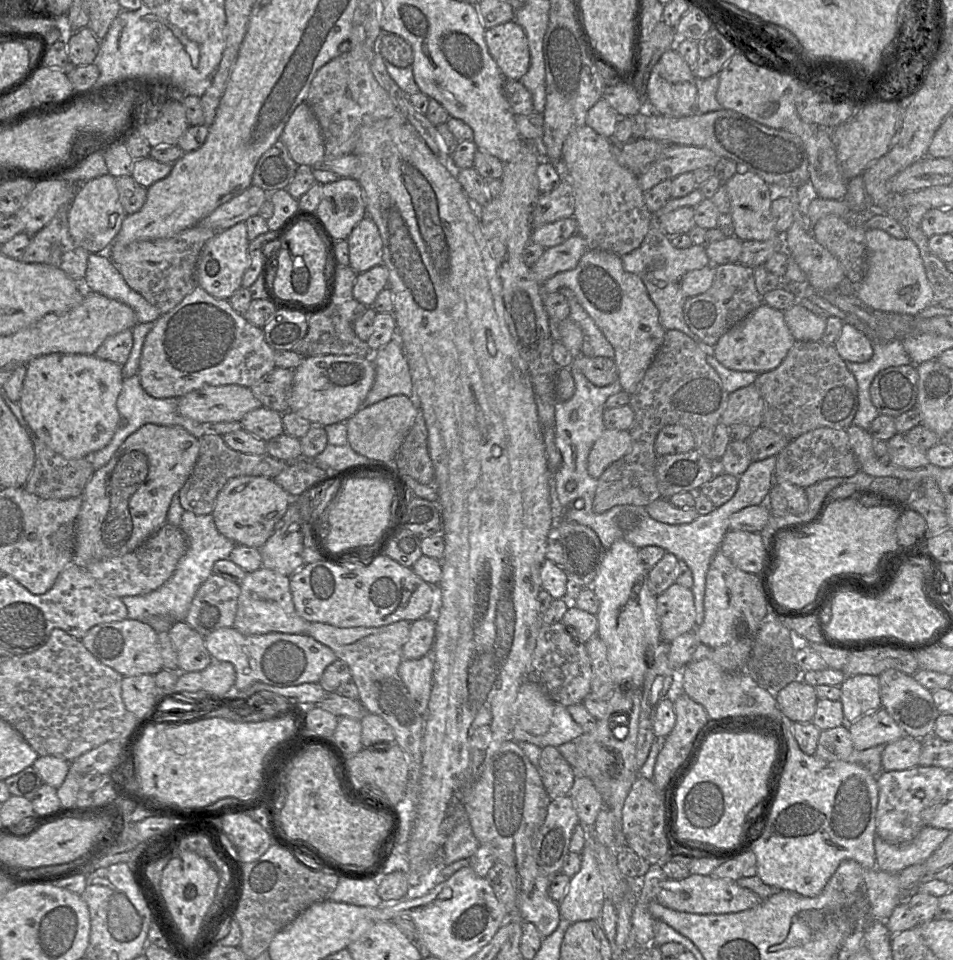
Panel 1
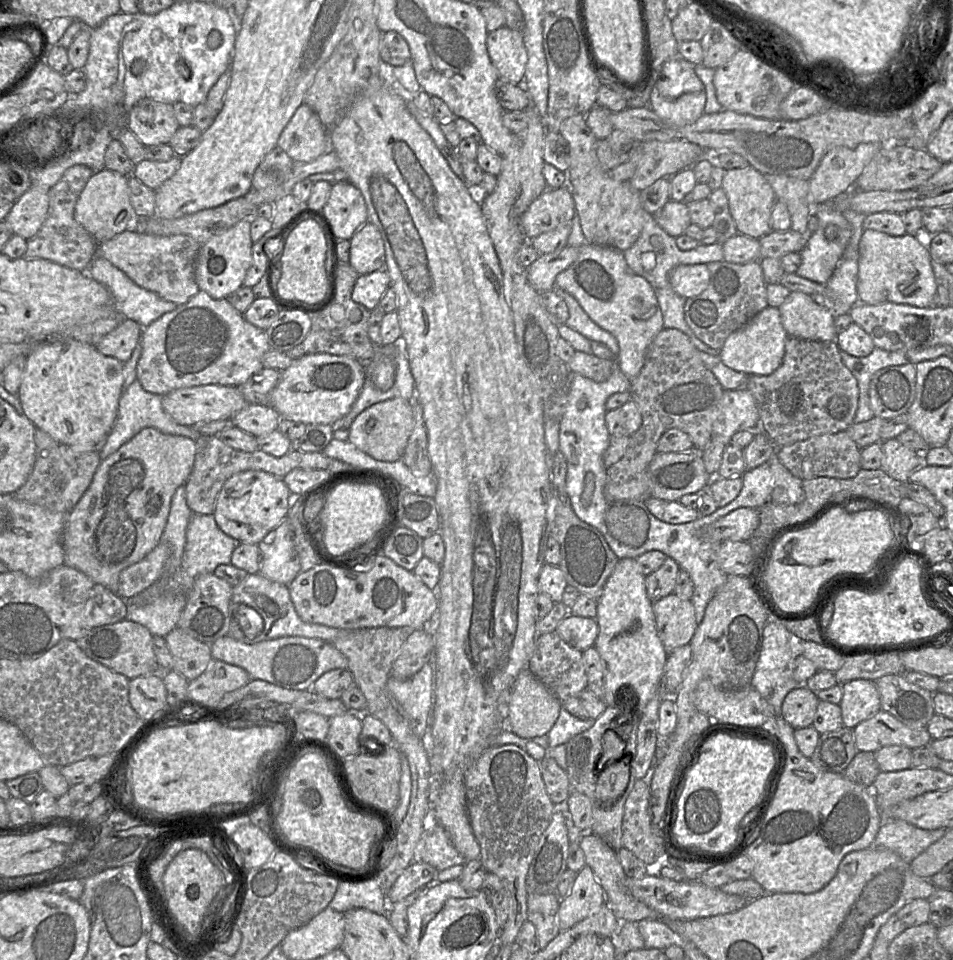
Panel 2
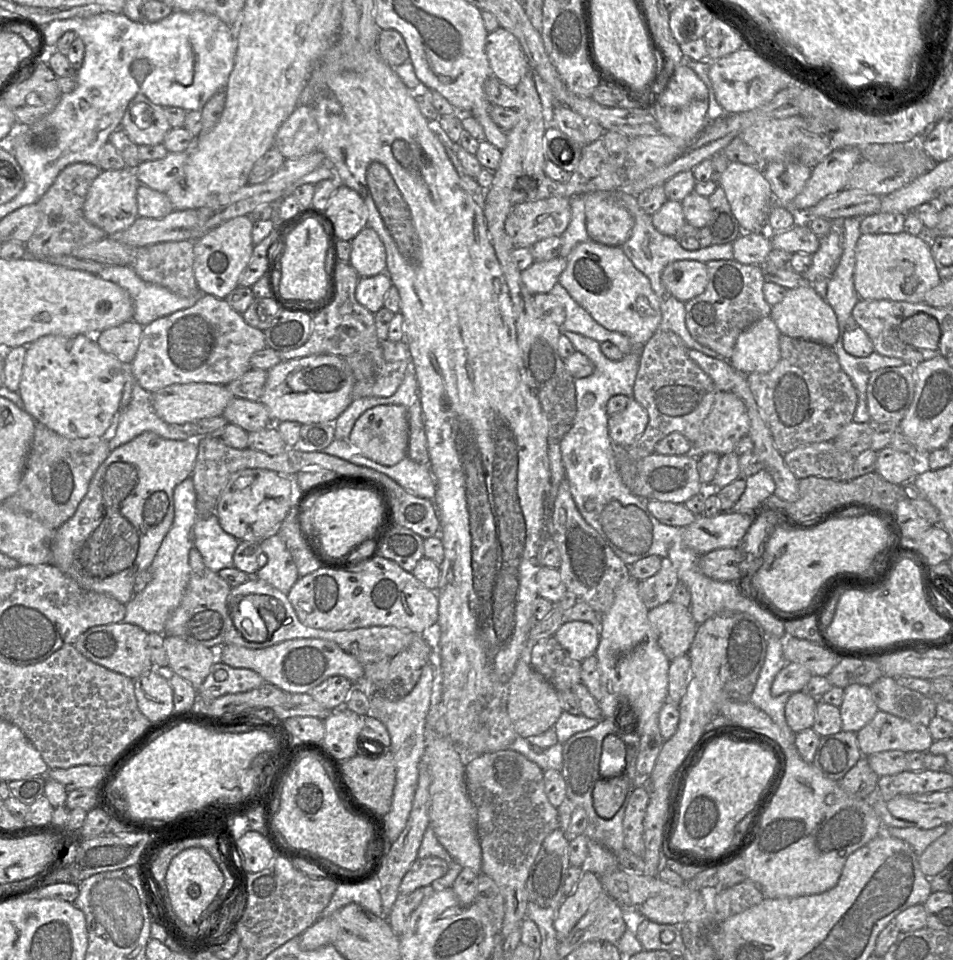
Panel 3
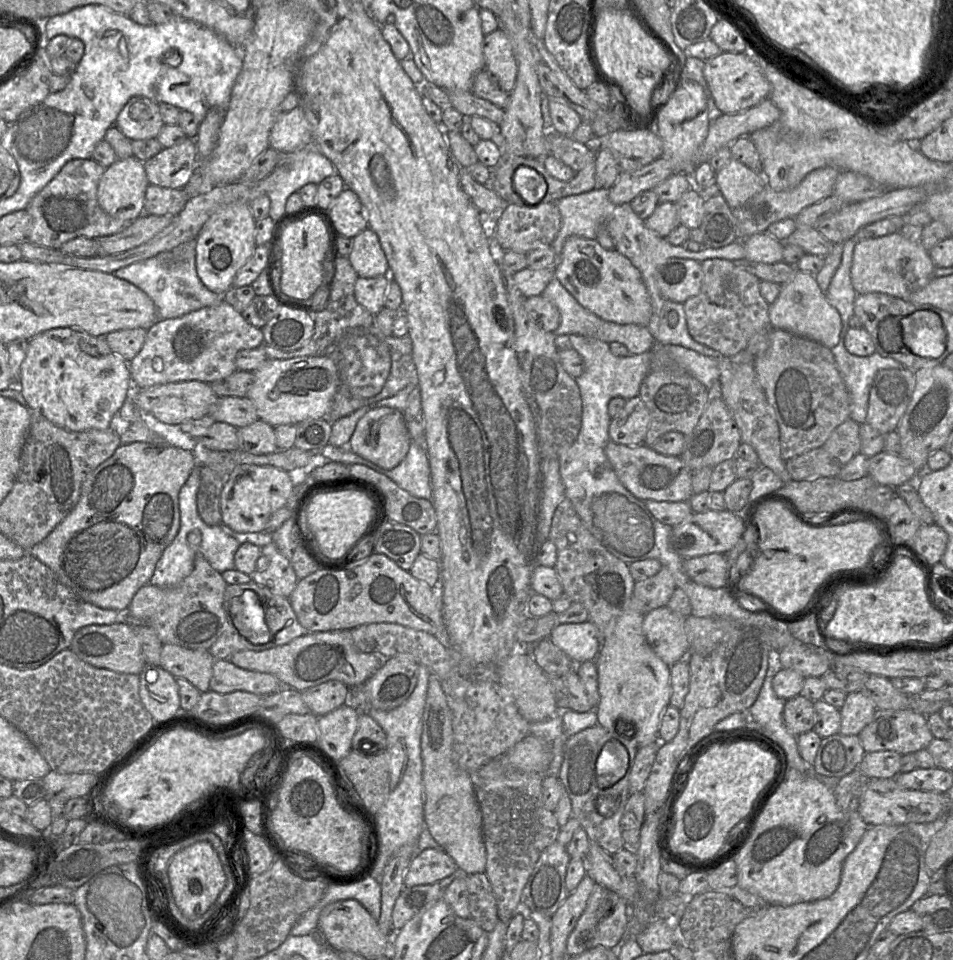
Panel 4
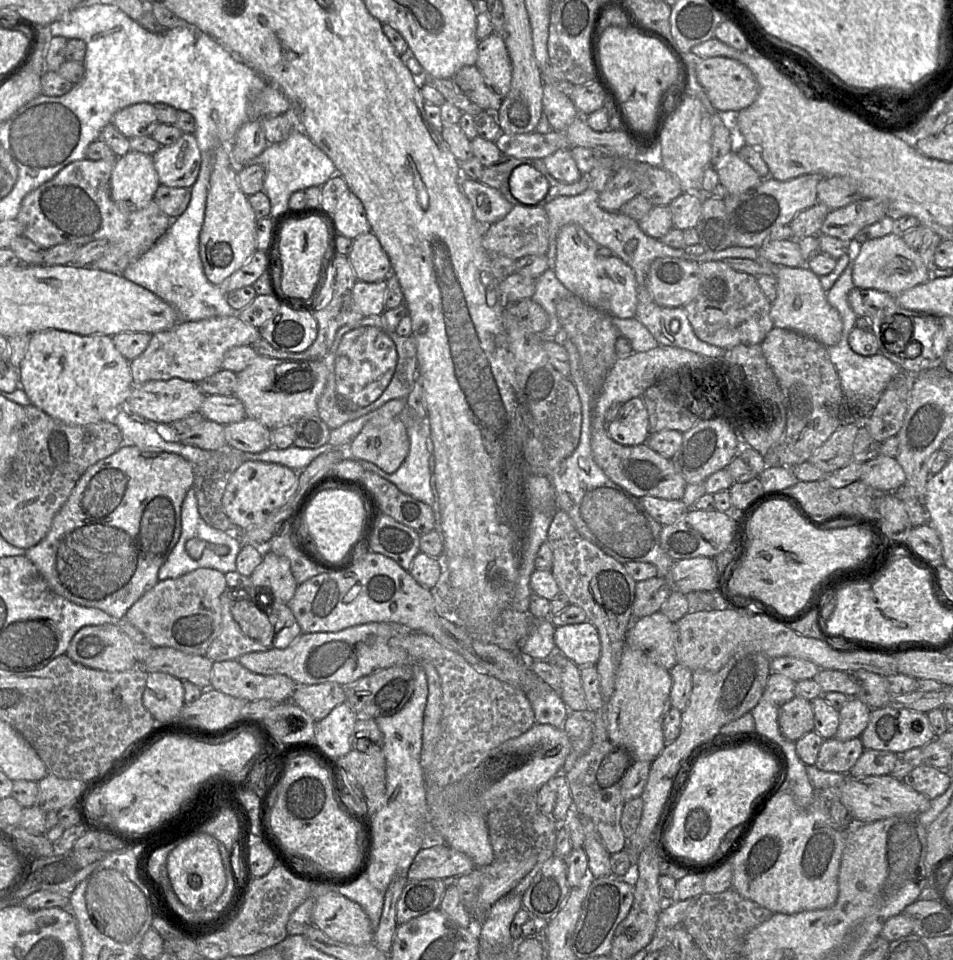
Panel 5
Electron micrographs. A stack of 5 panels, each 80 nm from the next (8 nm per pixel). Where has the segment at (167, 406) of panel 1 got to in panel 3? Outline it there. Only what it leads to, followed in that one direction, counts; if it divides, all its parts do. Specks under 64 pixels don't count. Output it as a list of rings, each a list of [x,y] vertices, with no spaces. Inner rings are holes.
[[[136,383],[130,403],[119,411],[117,429],[108,440],[110,450],[131,441],[143,432],[154,432],[165,439],[186,440],[190,437],[183,426],[171,425],[157,415],[152,405],[152,393]]]

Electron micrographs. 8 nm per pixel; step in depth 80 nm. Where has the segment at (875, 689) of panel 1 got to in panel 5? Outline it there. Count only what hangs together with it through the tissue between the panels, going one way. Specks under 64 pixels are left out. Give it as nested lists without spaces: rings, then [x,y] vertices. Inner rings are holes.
[[[849,697],[840,709],[840,724],[835,737],[841,741],[860,737],[868,726],[871,708],[858,697]]]

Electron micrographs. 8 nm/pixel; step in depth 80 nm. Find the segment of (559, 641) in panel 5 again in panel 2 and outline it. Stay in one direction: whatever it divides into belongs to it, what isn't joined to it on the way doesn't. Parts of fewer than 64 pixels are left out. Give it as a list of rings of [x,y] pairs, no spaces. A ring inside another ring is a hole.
[[[568,613],[555,631],[564,641],[583,652],[595,645],[599,626],[595,618]]]

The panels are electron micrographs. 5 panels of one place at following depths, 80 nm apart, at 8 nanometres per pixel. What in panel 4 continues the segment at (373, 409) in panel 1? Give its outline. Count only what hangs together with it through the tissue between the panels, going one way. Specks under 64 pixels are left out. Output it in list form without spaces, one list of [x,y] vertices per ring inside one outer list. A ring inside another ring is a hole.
[[[380,407],[369,410],[359,419],[349,441],[349,449],[379,467],[390,470],[405,458],[410,443],[403,412],[395,408]]]

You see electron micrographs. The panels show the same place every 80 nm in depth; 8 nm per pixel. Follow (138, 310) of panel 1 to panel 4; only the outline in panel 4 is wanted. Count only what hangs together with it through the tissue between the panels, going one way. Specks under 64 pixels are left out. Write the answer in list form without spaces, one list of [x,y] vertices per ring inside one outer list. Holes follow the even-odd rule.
[[[195,240],[185,242],[170,252],[120,268],[113,274],[135,285],[151,298],[156,308],[157,320],[177,318],[200,308],[216,305],[223,296],[209,290],[198,277]]]

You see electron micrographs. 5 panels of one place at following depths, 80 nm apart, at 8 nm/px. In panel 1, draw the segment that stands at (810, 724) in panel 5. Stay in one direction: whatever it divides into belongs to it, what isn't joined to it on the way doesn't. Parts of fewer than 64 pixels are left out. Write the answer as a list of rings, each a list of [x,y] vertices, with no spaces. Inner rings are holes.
[[[802,674],[775,693],[775,697],[783,714],[792,722],[812,722],[819,698],[815,687],[802,680]]]

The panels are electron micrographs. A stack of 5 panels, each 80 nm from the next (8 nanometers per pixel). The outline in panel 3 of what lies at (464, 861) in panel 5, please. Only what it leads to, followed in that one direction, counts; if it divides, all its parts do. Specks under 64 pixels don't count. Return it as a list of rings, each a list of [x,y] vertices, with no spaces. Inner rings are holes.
[[[438,857],[417,858],[403,877],[400,895],[408,895],[416,889],[431,885],[435,880],[443,877],[449,870],[449,864]]]

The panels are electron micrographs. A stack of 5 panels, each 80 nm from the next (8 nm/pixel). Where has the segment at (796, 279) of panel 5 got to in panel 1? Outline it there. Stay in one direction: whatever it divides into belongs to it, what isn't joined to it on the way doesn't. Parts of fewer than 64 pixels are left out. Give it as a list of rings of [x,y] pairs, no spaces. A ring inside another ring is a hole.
[[[796,302],[785,310],[784,319],[796,341],[821,341],[826,319],[814,314],[800,303]]]

